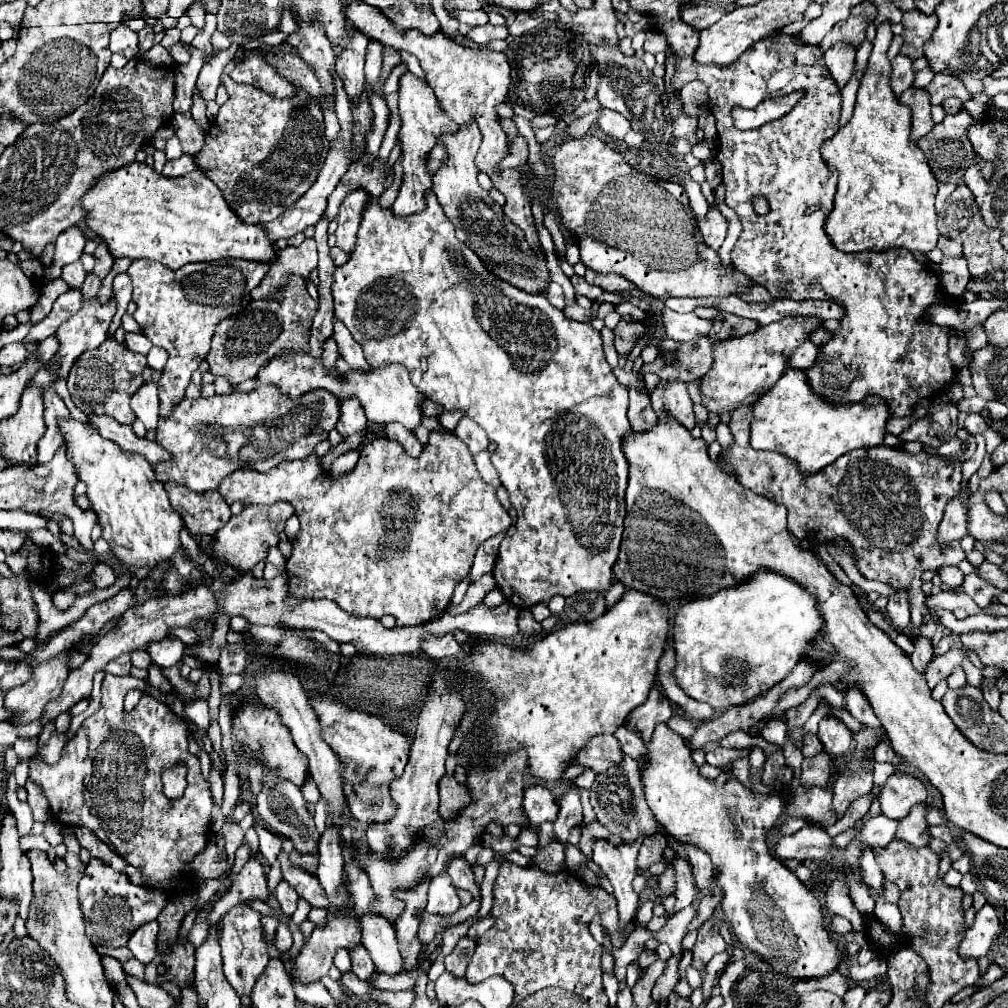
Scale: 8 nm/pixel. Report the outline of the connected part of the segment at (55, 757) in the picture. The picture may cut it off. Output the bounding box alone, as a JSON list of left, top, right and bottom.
[42,734,66,764]

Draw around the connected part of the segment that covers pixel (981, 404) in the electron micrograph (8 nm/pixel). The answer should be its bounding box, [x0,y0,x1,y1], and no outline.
[956,396,988,412]

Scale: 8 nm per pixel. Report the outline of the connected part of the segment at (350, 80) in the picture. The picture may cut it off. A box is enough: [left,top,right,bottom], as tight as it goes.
[336,34,368,108]

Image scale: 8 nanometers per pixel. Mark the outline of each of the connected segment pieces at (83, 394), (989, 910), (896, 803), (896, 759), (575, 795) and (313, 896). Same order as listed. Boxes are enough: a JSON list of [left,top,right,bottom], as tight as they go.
[[68,338,142,424],[960,904,1000,958],[880,772,928,820],[874,742,902,764],[554,786,582,846],[278,852,328,908]]

